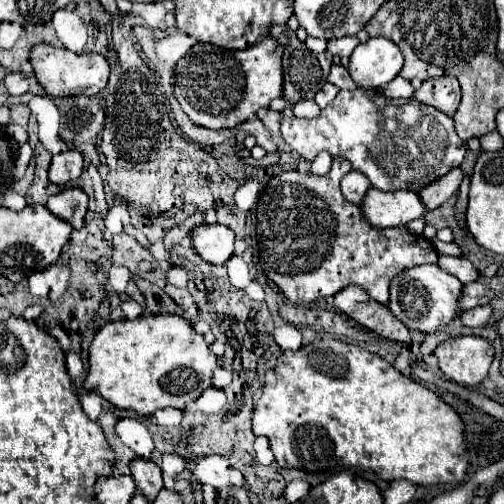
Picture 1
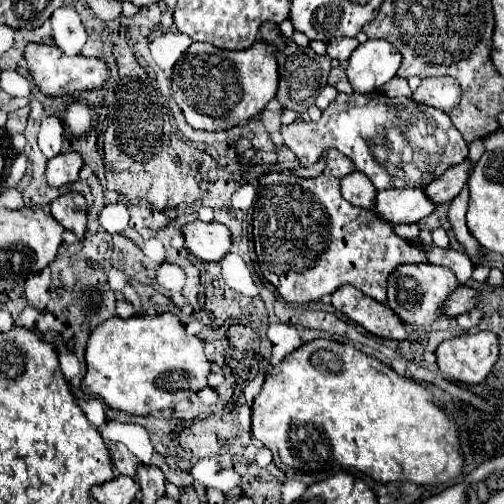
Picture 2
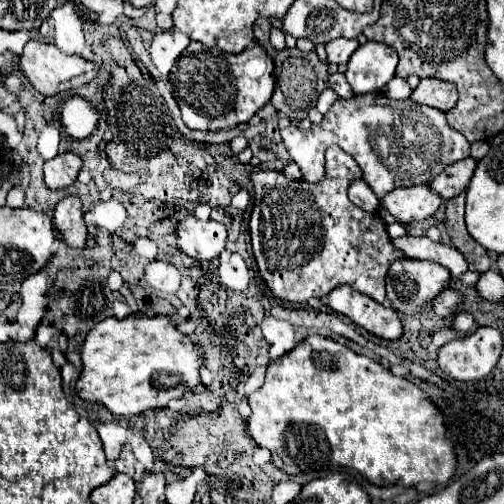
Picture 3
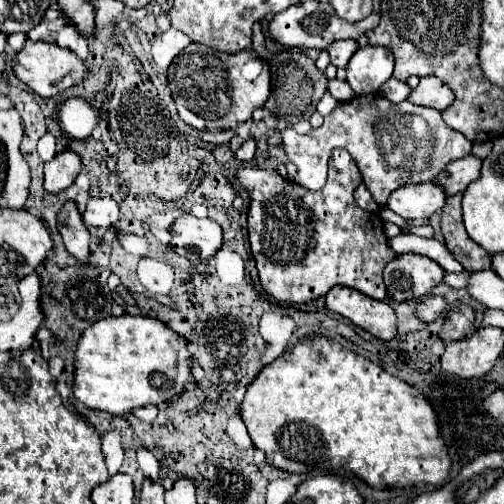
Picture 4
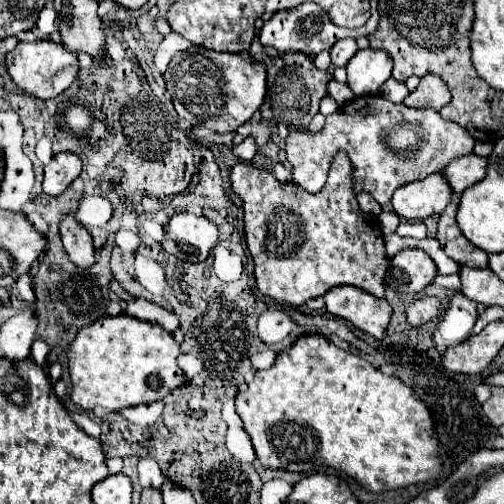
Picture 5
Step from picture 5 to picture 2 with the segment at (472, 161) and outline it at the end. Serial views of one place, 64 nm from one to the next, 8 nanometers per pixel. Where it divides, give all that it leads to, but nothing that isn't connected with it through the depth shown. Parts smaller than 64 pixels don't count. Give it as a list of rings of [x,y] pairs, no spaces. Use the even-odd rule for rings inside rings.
[[[462,162],[448,168],[440,178],[436,178],[432,184],[426,186],[428,198],[432,198],[432,202],[436,204],[444,204],[456,198],[470,176],[470,168],[472,168],[470,162]]]

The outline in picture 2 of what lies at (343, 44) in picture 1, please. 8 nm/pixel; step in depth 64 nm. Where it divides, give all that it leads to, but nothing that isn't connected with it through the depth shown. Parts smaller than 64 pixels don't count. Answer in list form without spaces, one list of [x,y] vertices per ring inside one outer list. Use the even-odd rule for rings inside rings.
[[[336,38],[336,40],[330,40],[330,42],[328,42],[326,54],[328,54],[332,60],[344,62],[344,60],[350,58],[350,54],[356,50],[356,46],[358,46],[358,40],[356,40],[356,38]]]

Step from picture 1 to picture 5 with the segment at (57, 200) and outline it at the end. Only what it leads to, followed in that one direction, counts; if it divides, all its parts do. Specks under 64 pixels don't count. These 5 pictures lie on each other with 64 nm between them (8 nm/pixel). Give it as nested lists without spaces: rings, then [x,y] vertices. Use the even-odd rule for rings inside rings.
[[[72,214],[64,216],[62,224],[60,224],[60,234],[62,234],[62,244],[64,250],[68,254],[68,258],[80,266],[80,268],[90,268],[96,260],[94,260],[94,244],[92,244],[92,236],[88,234],[86,228],[80,228],[74,220]]]

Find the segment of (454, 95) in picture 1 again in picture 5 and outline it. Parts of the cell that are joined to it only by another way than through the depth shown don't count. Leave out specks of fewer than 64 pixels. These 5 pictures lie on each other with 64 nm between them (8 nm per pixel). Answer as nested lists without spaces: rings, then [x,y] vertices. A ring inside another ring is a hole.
[[[434,74],[420,78],[418,88],[410,92],[410,96],[404,100],[404,104],[410,108],[432,108],[432,110],[440,110],[448,102],[450,102],[448,86]]]

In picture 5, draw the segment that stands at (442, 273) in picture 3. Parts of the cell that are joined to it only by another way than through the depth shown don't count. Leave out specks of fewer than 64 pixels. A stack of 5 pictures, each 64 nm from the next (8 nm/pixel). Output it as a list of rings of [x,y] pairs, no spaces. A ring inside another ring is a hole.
[[[402,250],[390,258],[386,282],[400,294],[414,294],[428,286],[436,276],[436,264],[424,250]]]

